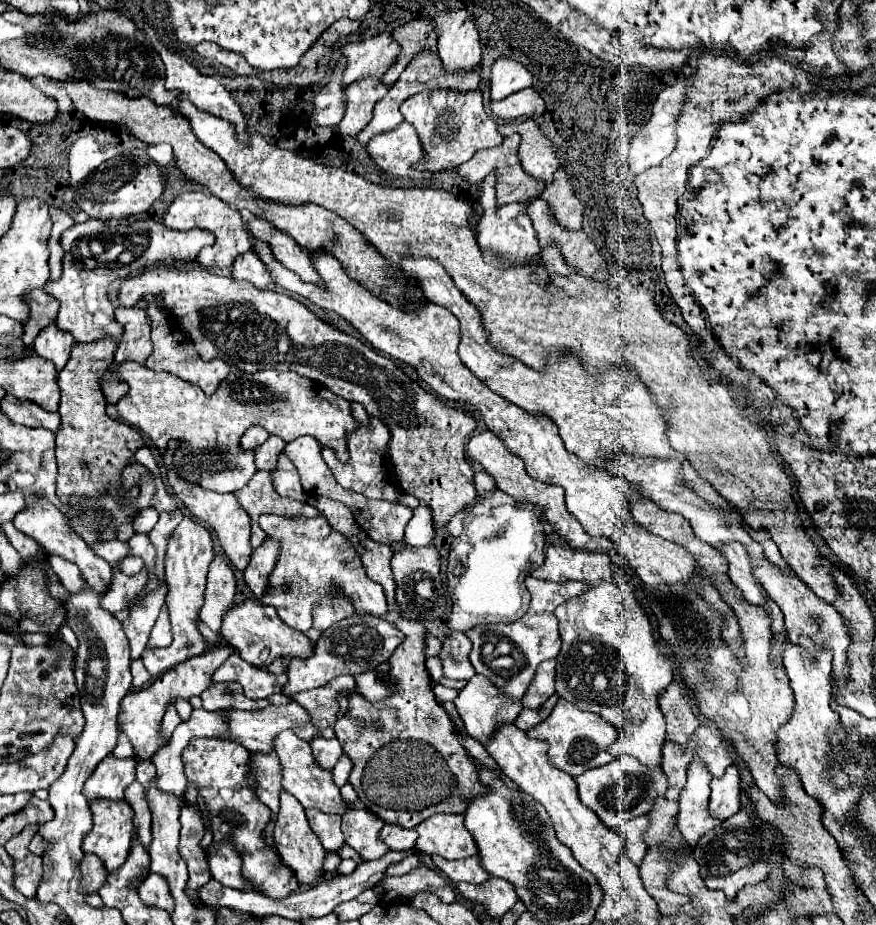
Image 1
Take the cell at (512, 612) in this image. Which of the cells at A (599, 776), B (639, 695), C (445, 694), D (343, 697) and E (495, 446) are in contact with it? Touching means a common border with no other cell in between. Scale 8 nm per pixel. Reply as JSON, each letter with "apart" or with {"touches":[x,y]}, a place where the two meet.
{"A":"apart","B":{"touches":[543,561]},"C":"apart","D":"apart","E":{"touches":[522,503]}}

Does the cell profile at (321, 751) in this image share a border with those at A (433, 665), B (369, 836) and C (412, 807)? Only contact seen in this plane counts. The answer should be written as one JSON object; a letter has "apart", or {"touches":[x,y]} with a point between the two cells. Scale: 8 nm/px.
{"A":"apart","B":"apart","C":{"touches":[339,742]}}

